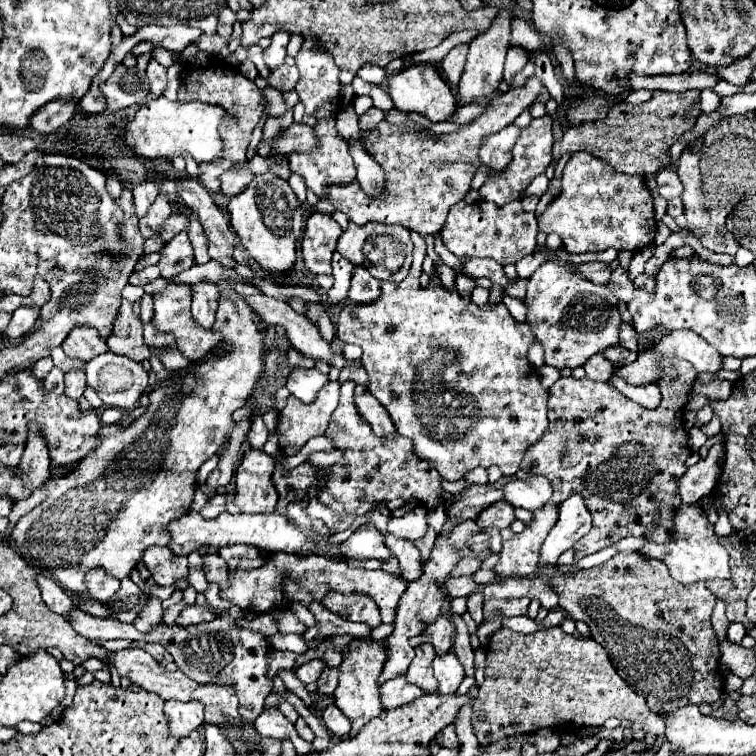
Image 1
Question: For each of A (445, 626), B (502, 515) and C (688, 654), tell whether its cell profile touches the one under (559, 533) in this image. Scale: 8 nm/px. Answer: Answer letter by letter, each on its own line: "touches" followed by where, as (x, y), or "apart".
A: apart
B: apart
C: touches (548, 564)

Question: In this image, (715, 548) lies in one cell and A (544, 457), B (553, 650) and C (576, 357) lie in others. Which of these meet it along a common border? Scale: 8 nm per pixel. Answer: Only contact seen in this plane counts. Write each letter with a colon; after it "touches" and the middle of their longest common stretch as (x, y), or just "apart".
A: touches (675, 530)
B: apart
C: apart

